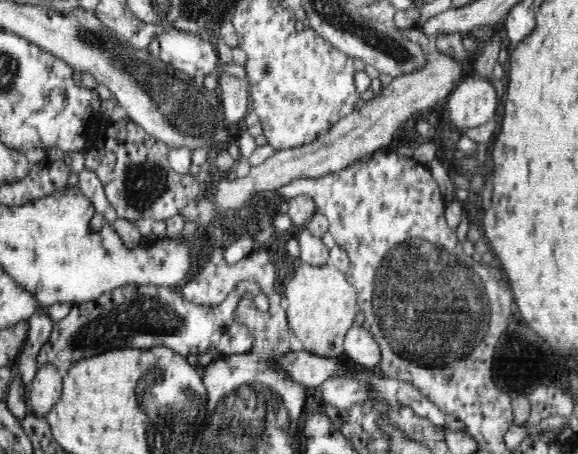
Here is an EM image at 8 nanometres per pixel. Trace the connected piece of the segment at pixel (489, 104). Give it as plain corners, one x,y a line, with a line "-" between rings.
470,72
447,98
449,121
458,129
475,128
489,122
497,110
497,90
489,78

